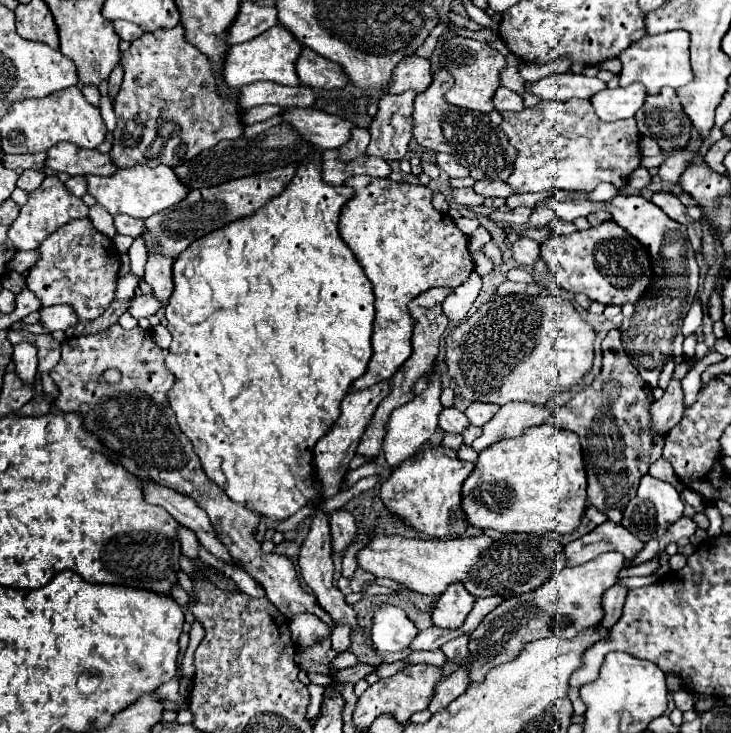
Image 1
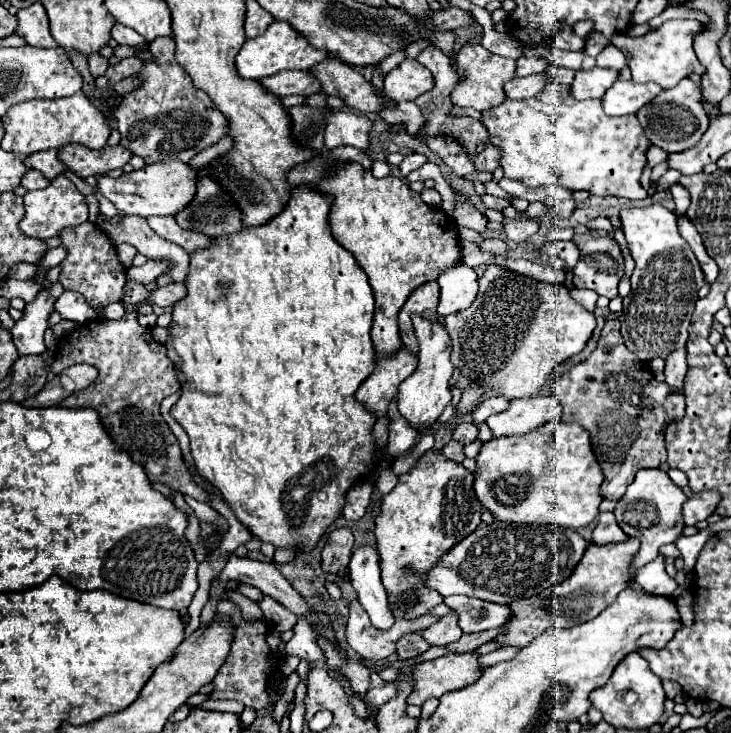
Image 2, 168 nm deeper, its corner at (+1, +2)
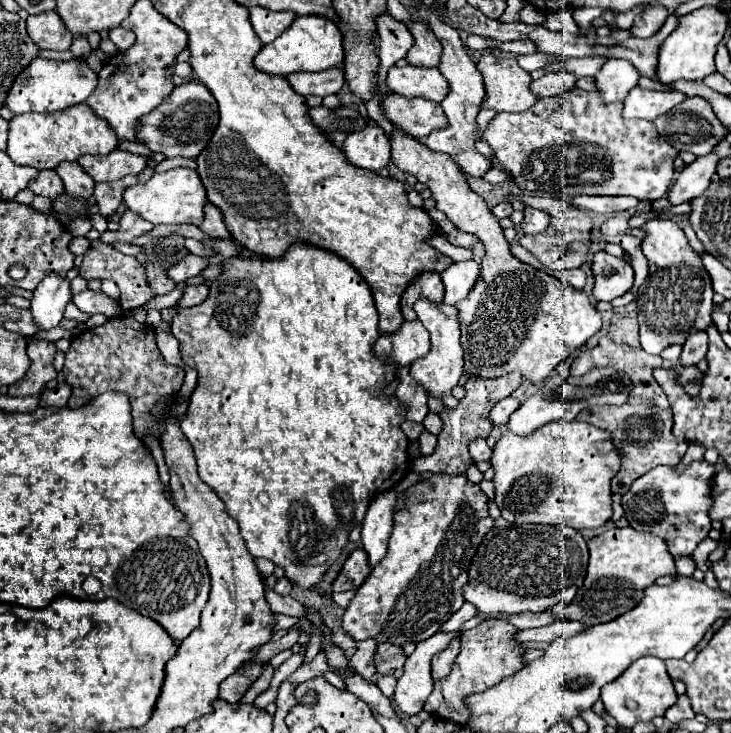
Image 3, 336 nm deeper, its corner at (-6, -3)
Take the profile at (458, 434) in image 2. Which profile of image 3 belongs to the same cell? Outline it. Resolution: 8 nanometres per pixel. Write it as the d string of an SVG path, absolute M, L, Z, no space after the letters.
M475 439L475 441L471 441L471 445L469 445L469 453L471 453L471 457L473 457L475 463L479 463L479 461L489 463L493 451L491 451L491 447L487 445L485 439Z

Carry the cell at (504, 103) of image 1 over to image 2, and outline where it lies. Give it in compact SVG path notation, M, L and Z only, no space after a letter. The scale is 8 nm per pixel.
M534 74L534 76L526 76L526 78L512 78L504 86L504 94L506 94L506 98L512 98L512 100L524 100L524 98L530 98L536 92L540 92L544 86L546 86L546 74Z

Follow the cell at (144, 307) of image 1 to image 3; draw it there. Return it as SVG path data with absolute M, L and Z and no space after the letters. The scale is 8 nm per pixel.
M199 283L199 285L187 285L185 287L185 295L183 299L179 301L179 307L195 307L199 303L203 303L209 295L209 287L205 283Z

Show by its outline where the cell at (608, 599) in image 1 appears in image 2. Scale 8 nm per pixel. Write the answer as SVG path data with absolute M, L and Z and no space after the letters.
M648 468L648 470L640 470L634 478L634 482L628 486L624 500L620 500L616 504L616 520L620 524L620 528L628 534L628 536L636 536L642 546L640 552L635 555L630 569L631 579L628 580L628 588L636 588L640 590L640 586L636 584L636 574L642 568L642 564L652 562L658 556L658 548L662 544L668 542L676 542L680 538L680 532L684 528L682 524L682 504L686 502L686 494L670 480L670 476L658 468Z

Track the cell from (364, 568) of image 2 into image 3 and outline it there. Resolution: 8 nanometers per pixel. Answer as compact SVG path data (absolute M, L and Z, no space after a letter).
M389 489L385 493L379 493L363 519L361 525L361 541L363 549L369 555L369 565L375 567L383 557L387 549L387 541L393 529L393 515L395 515L395 505L397 505L397 491Z

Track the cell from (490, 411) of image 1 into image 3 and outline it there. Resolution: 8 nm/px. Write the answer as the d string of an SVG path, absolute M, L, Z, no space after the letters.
M505 397L505 399L501 399L501 401L493 407L493 411L491 411L493 423L495 423L495 425L505 425L505 423L509 421L509 415L511 415L515 409L519 409L519 399L517 399L517 397Z

